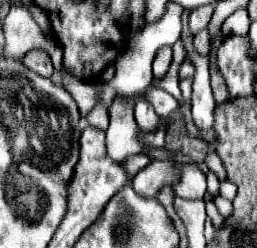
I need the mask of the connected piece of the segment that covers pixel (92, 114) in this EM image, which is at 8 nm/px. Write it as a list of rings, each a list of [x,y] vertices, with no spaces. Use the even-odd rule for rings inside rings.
[[[96,102],[94,108],[88,112],[88,122],[100,130],[106,130],[108,128],[108,108],[104,102]]]

